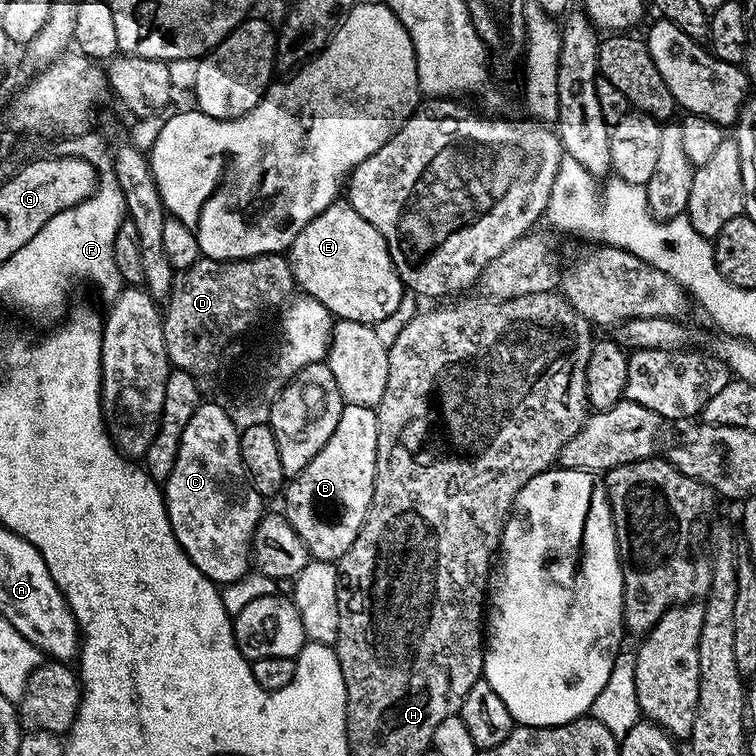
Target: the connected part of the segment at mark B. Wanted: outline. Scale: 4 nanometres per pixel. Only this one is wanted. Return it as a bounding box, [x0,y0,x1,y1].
[282,404,377,562]

